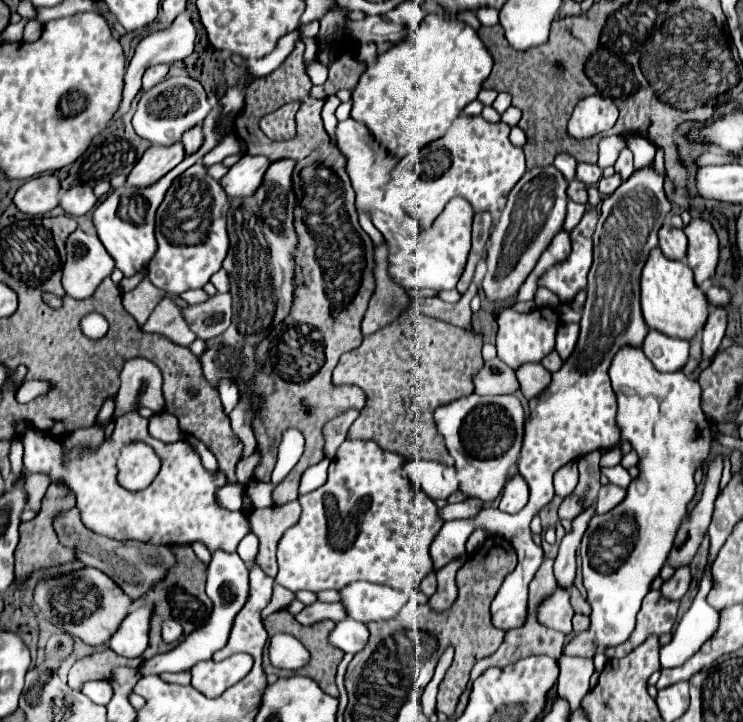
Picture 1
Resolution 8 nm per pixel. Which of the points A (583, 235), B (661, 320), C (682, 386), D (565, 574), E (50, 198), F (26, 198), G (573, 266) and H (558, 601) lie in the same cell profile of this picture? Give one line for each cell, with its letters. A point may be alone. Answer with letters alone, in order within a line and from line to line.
A G
B
C
D
E F
H

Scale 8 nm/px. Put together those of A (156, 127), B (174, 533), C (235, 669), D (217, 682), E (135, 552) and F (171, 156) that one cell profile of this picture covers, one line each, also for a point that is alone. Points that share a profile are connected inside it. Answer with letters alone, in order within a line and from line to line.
A
B
C D
E
F

